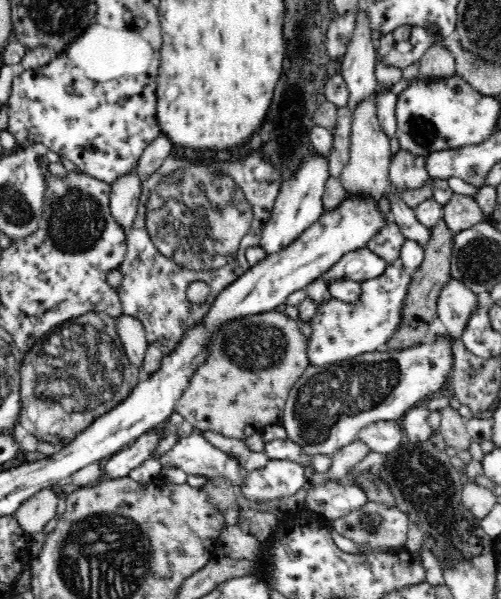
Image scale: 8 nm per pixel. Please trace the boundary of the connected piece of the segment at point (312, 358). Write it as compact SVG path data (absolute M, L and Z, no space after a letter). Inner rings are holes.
M398 264L390 265L381 276L360 282L360 295L356 301L343 302L335 297L327 298L318 304L316 313L311 318L313 333L307 337L306 355L308 366L325 366L336 363L338 360L347 360L354 356L380 350L385 341L389 340L399 328L399 319L406 288L410 281L410 275Z

